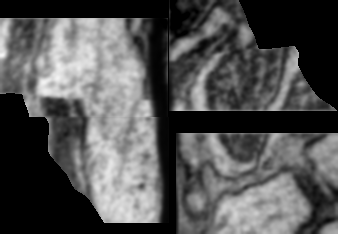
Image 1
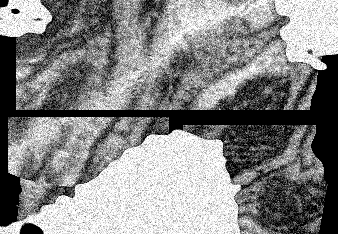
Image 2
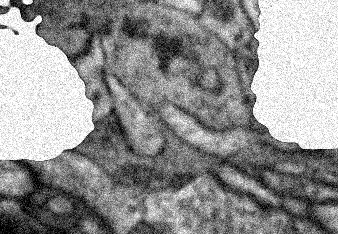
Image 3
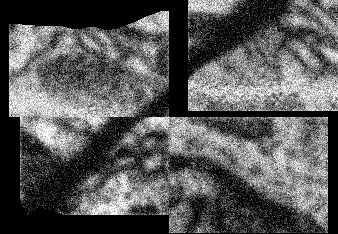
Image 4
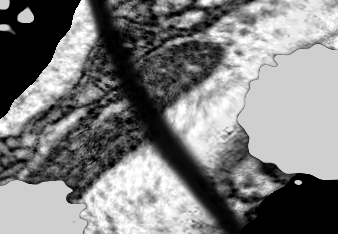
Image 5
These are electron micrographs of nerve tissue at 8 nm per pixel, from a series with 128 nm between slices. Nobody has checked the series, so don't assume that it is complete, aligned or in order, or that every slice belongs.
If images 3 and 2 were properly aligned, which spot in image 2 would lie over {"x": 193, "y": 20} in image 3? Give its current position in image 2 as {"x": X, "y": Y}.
{"x": 272, "y": 169}

